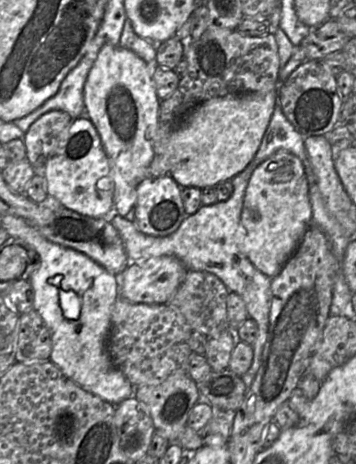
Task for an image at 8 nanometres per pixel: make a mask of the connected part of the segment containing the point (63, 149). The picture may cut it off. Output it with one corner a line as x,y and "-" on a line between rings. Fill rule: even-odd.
86,115
71,121
41,173
48,197
58,200
64,208
92,218
104,218
114,211
111,163
95,126

